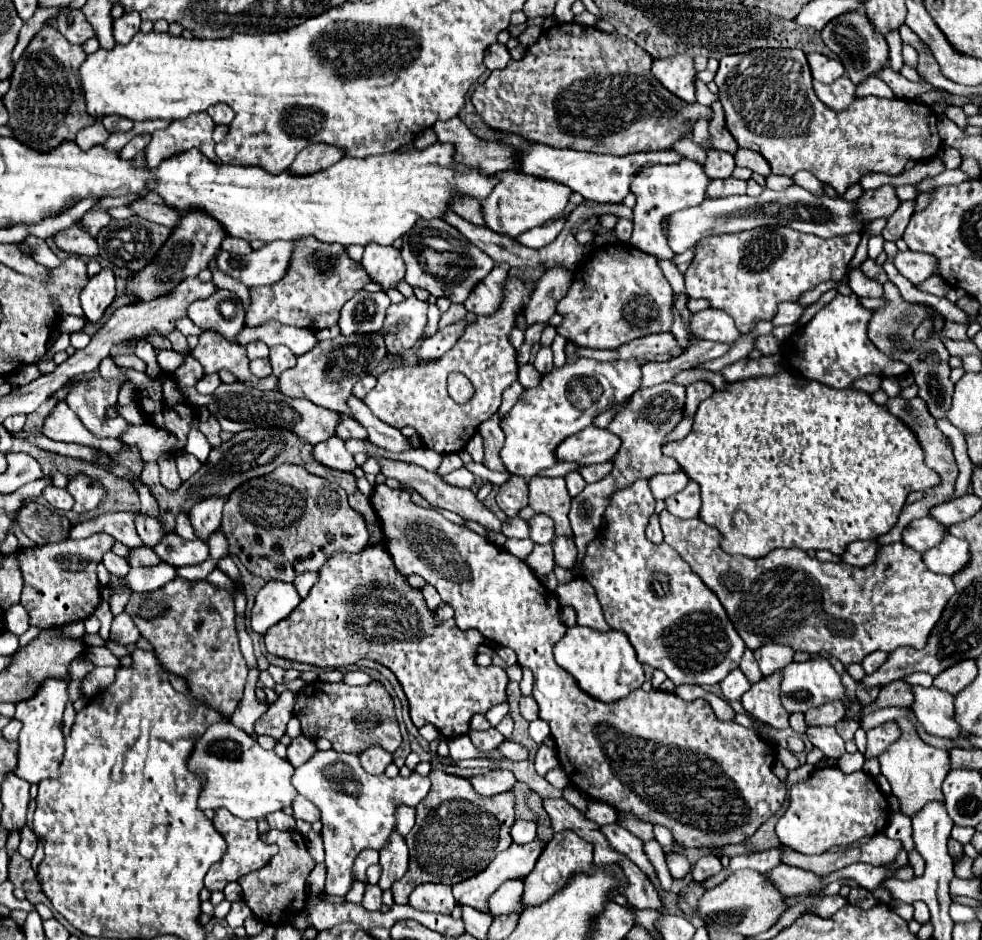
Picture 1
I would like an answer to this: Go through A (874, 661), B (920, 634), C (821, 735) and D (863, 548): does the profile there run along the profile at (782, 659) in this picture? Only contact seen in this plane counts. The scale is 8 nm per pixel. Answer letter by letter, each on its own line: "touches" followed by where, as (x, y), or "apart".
A: apart
B: touches (776, 643)
C: apart
D: apart

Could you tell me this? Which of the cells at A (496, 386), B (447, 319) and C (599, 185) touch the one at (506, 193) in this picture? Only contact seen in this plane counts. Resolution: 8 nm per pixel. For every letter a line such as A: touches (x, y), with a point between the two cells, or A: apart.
A: apart
B: apart
C: touches (546, 178)

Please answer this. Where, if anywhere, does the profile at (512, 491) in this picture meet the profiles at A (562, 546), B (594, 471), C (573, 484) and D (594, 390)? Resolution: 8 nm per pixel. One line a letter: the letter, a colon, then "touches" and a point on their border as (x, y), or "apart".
A: apart
B: apart
C: apart
D: touches (518, 475)

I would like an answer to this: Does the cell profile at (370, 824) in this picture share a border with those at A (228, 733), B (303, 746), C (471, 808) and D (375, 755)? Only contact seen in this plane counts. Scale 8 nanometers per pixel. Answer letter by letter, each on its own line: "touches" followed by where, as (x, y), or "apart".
A: touches (293, 783)
B: touches (307, 760)
C: touches (427, 792)
D: touches (365, 770)

